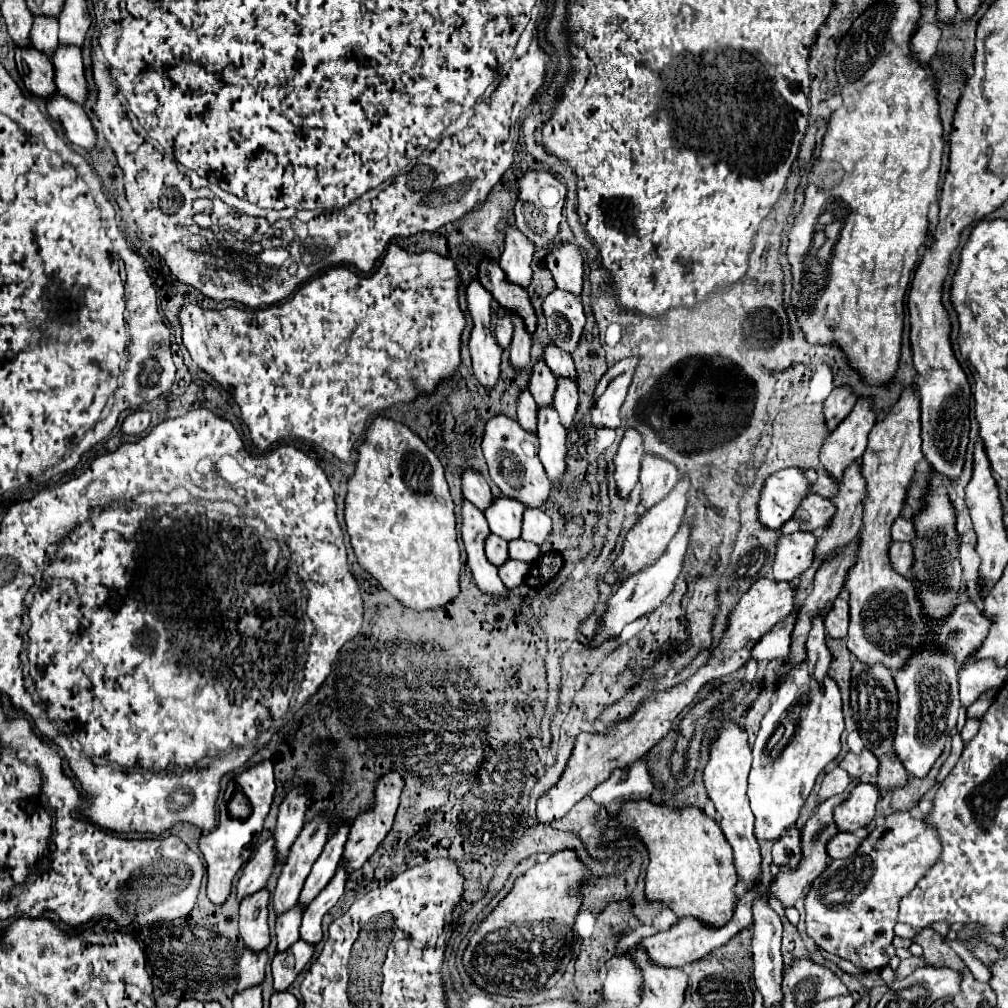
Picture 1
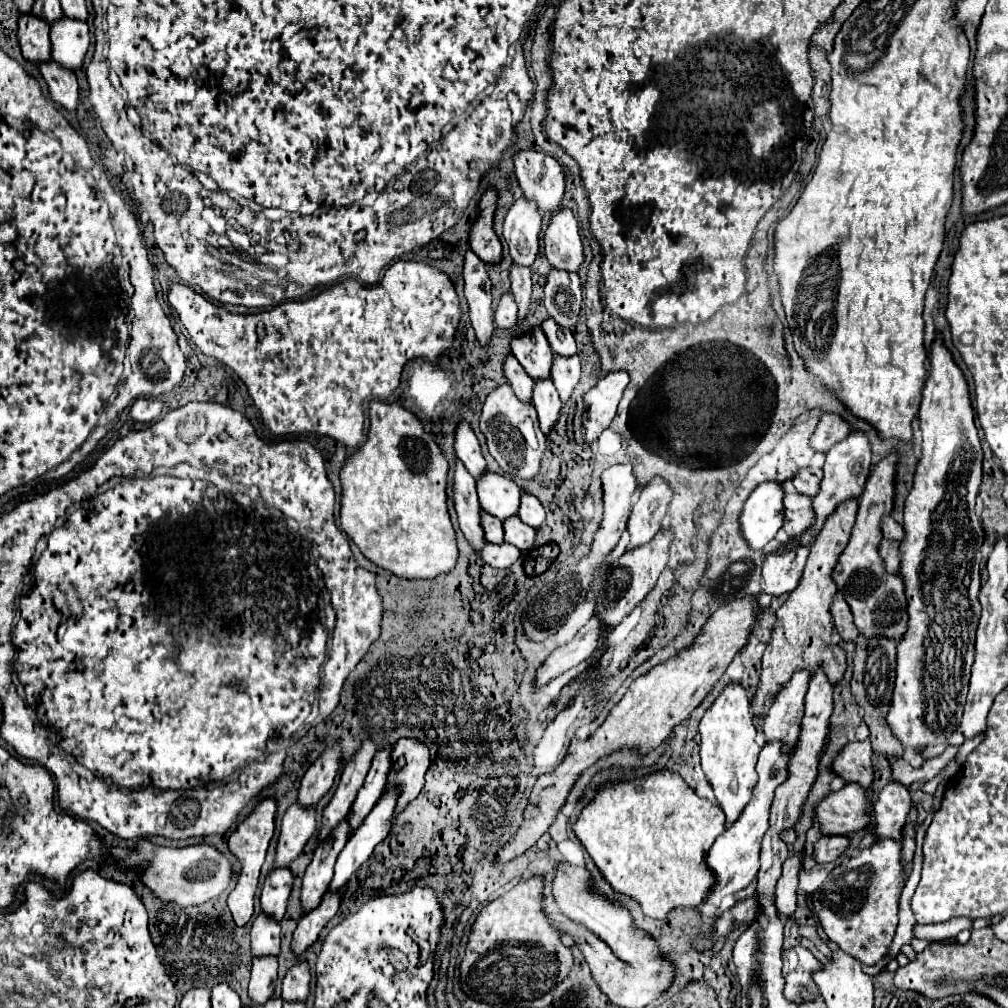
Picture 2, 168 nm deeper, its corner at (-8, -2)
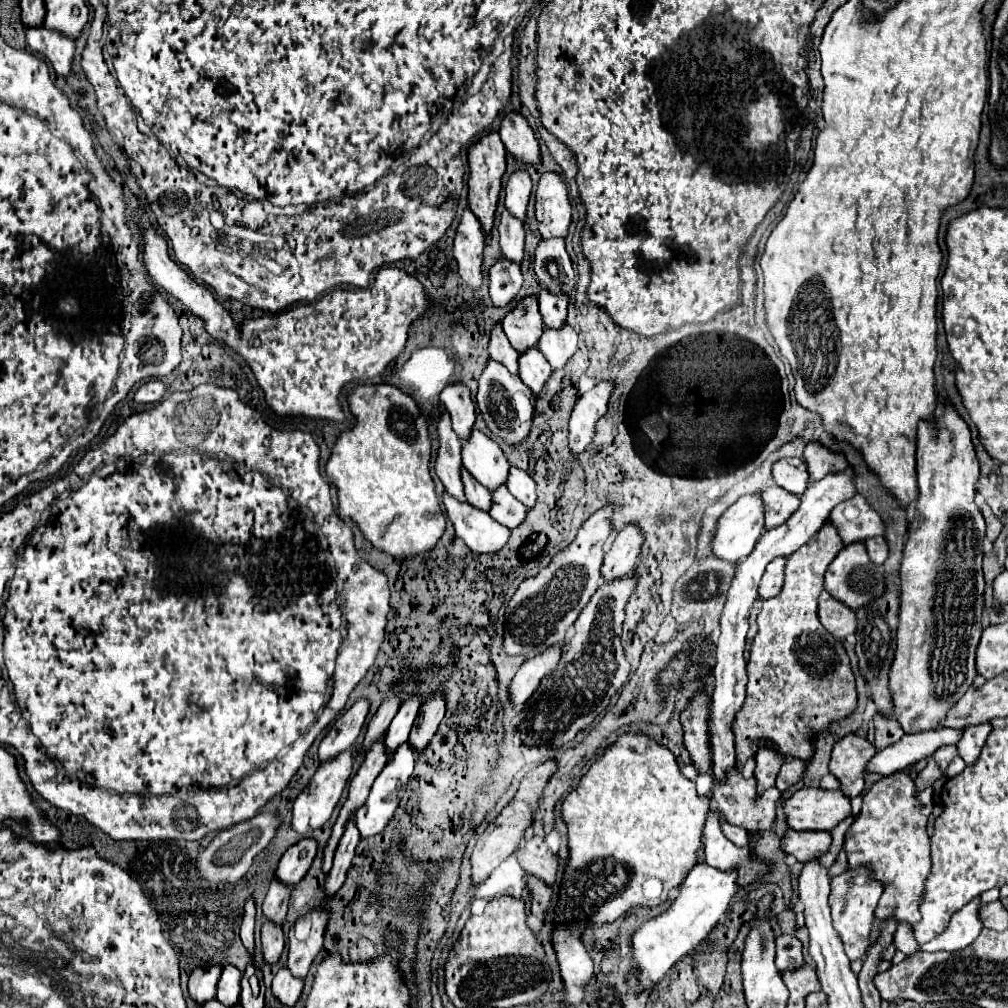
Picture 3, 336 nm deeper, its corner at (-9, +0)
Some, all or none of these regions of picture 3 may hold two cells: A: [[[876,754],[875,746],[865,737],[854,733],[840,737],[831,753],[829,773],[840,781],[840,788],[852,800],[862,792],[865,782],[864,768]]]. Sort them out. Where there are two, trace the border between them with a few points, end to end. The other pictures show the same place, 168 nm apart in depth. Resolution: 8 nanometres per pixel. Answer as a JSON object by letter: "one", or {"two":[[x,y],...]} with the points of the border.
{"A":"one"}

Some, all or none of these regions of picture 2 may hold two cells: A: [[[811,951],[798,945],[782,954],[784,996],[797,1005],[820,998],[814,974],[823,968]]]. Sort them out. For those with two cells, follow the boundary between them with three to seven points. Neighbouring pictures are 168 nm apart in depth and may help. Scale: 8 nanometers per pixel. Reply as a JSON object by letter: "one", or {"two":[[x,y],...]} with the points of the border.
{"A":"one"}

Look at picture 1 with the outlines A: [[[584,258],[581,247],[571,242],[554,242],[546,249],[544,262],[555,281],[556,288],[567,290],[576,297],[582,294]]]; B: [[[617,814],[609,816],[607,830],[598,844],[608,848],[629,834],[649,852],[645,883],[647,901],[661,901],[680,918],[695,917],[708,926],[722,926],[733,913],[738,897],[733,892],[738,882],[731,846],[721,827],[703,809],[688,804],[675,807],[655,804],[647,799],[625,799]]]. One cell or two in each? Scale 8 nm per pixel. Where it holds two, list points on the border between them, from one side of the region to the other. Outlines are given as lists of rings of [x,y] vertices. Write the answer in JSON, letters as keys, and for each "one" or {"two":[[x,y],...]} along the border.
{"A":"one","B":"one"}

